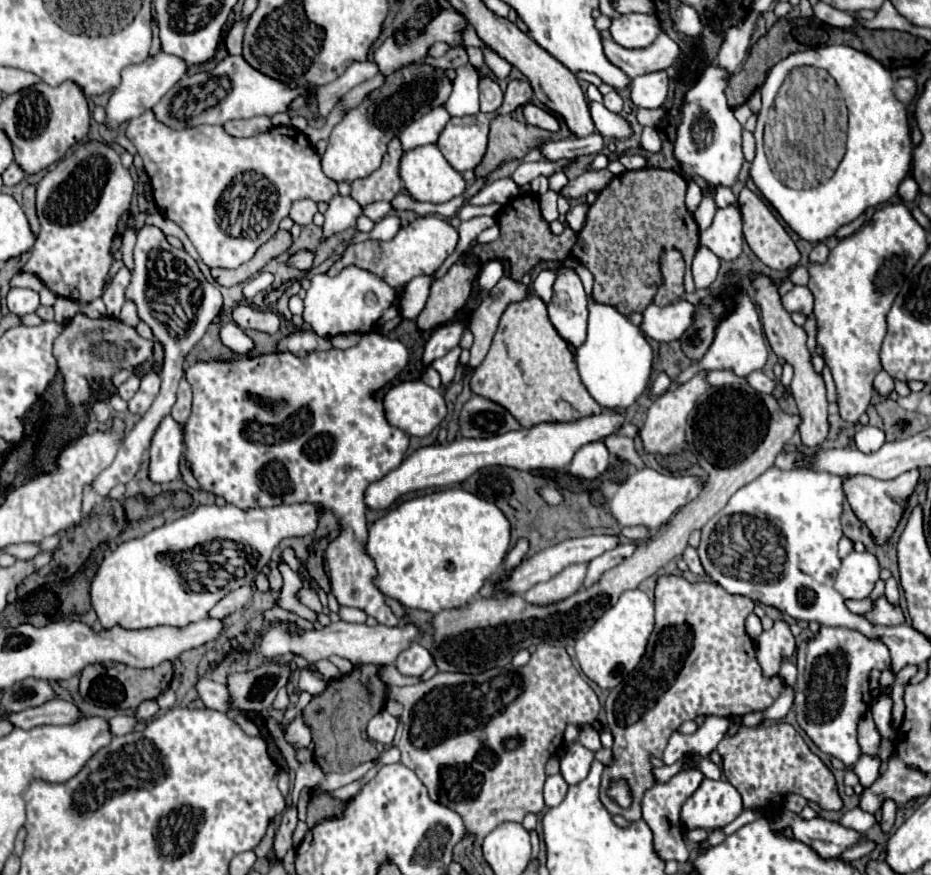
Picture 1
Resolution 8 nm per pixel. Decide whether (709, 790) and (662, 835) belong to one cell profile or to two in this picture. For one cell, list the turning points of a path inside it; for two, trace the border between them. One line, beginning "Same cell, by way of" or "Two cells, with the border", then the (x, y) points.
Two cells, with the border (685, 830), (680, 819), (683, 804), (685, 804), (689, 796), (695, 793), (695, 790), (699, 788), (701, 782), (706, 777)

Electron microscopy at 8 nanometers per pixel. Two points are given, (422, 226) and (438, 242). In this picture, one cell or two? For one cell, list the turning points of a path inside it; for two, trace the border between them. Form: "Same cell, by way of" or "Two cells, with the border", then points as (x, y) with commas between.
Same cell, by way of (427, 237)

